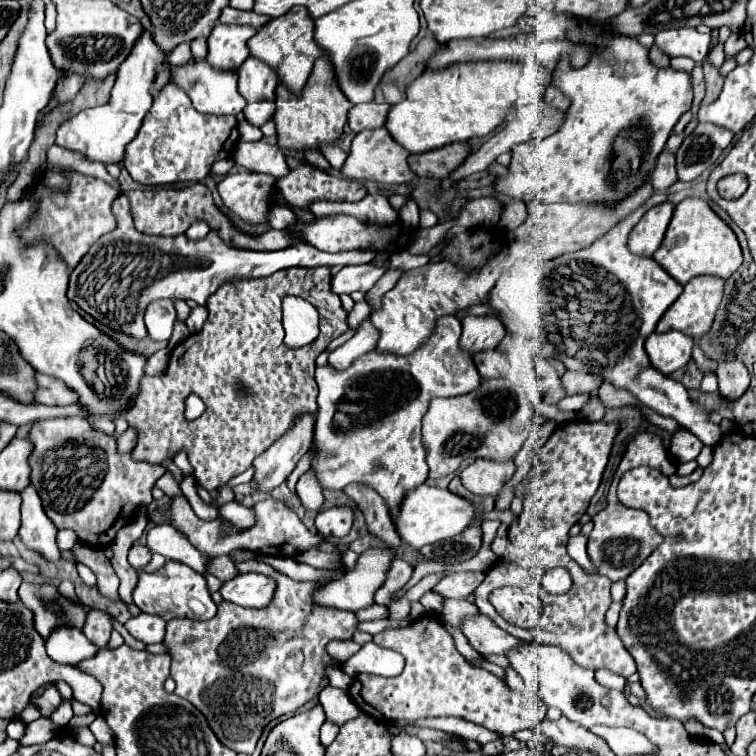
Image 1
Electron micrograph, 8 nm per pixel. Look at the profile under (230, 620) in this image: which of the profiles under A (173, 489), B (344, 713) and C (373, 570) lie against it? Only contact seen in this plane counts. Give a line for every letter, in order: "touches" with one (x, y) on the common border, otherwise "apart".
A: apart
B: touches (322, 689)
C: touches (325, 606)

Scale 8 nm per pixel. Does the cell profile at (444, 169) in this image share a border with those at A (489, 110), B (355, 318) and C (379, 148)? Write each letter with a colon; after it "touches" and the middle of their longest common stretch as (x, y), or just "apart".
A: touches (438, 148)
B: apart
C: touches (409, 165)

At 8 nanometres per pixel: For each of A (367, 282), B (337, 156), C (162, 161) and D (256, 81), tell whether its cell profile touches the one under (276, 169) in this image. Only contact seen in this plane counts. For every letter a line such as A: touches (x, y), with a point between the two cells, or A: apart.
A: apart
B: apart
C: touches (234, 149)
D: apart

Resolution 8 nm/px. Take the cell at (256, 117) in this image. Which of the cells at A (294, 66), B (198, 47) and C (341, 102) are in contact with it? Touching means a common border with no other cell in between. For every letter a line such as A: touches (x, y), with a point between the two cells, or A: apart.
A: apart
B: apart
C: touches (274, 109)

